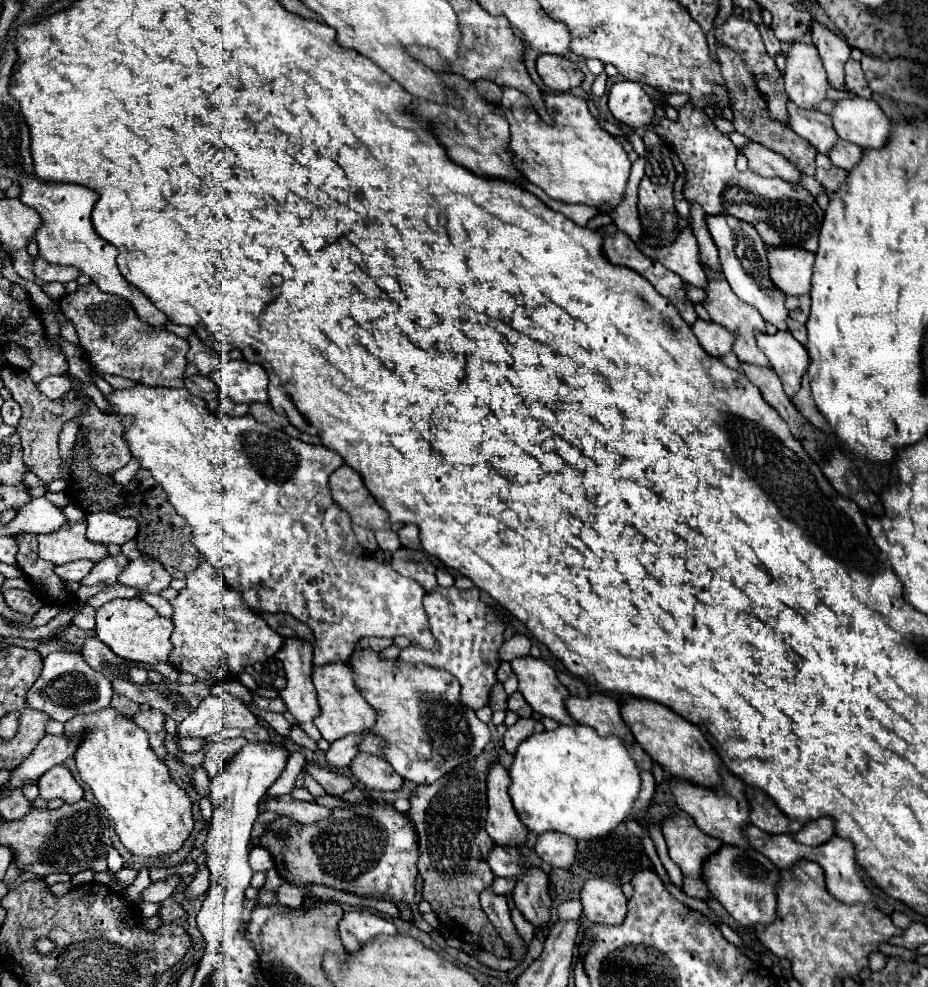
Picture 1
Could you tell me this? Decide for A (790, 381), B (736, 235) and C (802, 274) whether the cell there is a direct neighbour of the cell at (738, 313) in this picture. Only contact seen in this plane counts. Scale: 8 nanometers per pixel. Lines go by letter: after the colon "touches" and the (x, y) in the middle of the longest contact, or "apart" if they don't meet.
A: touches (759, 347)
B: touches (740, 298)
C: apart

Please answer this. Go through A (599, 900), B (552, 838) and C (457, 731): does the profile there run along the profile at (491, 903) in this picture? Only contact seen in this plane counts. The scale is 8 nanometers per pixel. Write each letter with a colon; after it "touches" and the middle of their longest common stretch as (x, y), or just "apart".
A: apart
B: apart
C: apart

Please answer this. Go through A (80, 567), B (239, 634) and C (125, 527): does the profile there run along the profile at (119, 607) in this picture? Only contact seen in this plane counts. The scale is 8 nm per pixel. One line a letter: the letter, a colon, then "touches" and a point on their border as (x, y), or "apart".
A: apart
B: touches (169, 638)
C: apart

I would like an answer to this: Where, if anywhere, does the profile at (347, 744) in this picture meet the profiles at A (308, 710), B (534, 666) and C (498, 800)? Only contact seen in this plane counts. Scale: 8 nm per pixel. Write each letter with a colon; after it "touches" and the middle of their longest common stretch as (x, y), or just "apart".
A: apart
B: apart
C: apart

